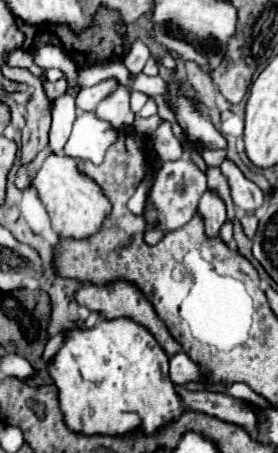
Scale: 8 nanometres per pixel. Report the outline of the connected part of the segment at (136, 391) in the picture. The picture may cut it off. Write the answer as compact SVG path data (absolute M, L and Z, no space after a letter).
M103 318L93 328L73 328L63 330L61 334L63 346L49 362L49 376L59 388L61 410L71 430L77 430L77 434L125 434L125 430L133 430L133 426L141 426L141 430L157 430L161 422L169 422L169 418L181 414L181 398L167 374L169 356L145 326L131 318Z

